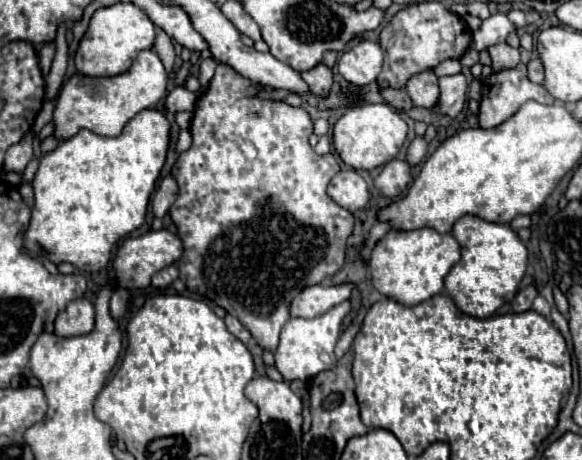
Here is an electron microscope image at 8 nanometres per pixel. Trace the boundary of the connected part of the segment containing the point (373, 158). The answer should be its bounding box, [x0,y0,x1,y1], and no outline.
[333,104,407,170]

